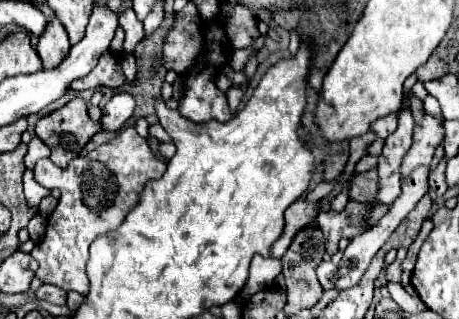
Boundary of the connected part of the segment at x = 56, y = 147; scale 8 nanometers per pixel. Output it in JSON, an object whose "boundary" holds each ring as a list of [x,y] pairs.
{"boundary":[[[82,98],[70,100],[36,124],[36,136],[52,150],[50,160],[60,168],[66,168],[66,164],[78,156],[88,140],[100,130],[102,126],[88,116]]]}

